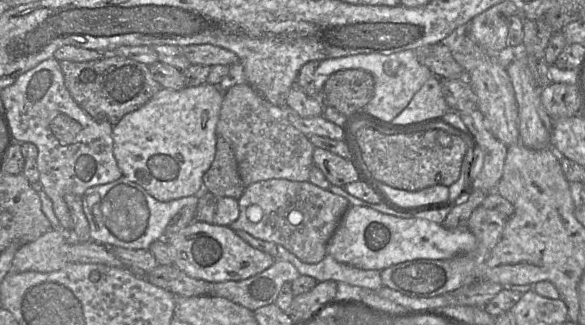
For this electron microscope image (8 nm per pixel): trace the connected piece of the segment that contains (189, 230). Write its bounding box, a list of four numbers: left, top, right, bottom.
[165,220,275,282]

